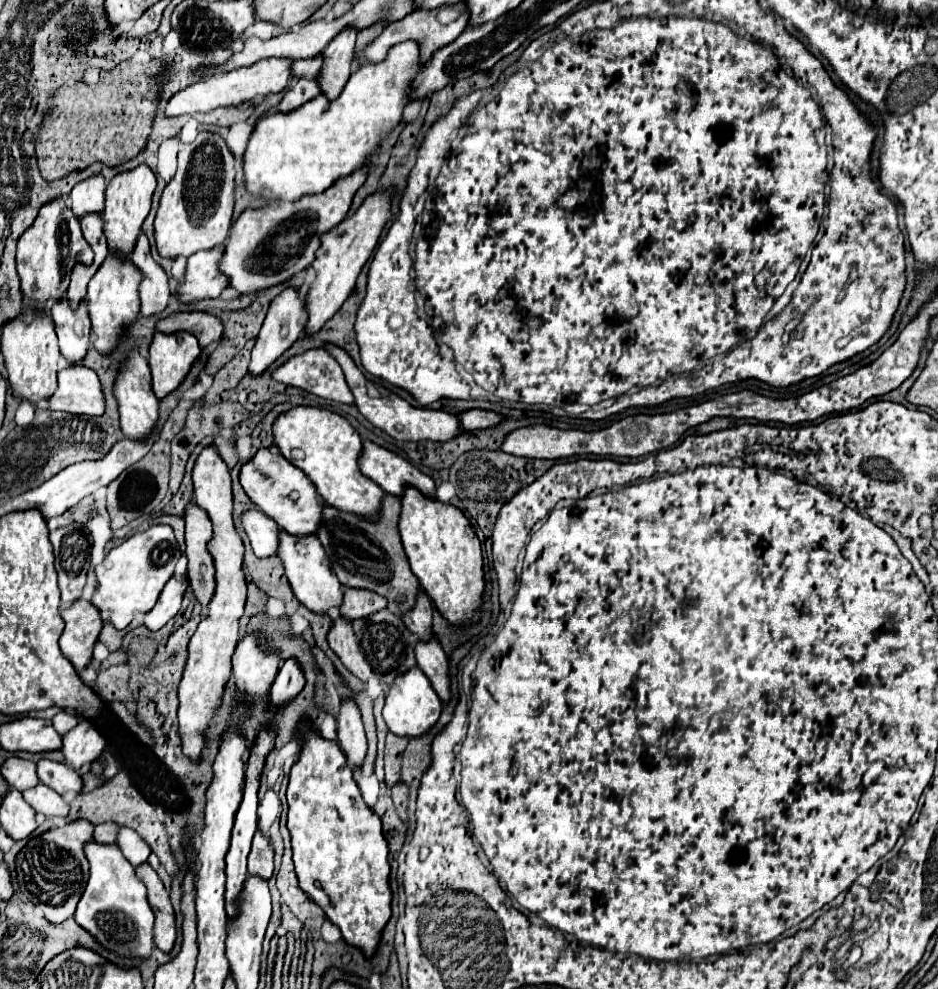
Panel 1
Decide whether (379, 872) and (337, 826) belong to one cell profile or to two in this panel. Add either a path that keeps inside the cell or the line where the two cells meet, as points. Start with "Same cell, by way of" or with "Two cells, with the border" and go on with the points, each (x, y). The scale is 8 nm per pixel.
Same cell, by way of (368, 851)

